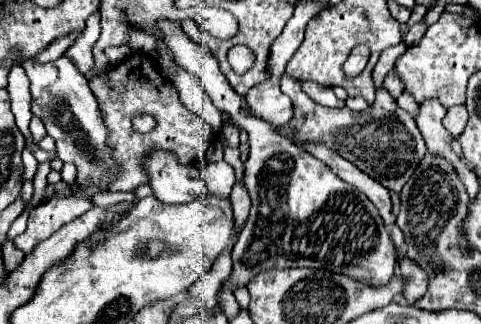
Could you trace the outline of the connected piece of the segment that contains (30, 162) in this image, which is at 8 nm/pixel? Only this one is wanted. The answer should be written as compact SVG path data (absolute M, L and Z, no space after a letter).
M24 151L22 161L24 161L24 179L32 179L36 175L36 169L38 169L36 157L32 155L32 151Z

